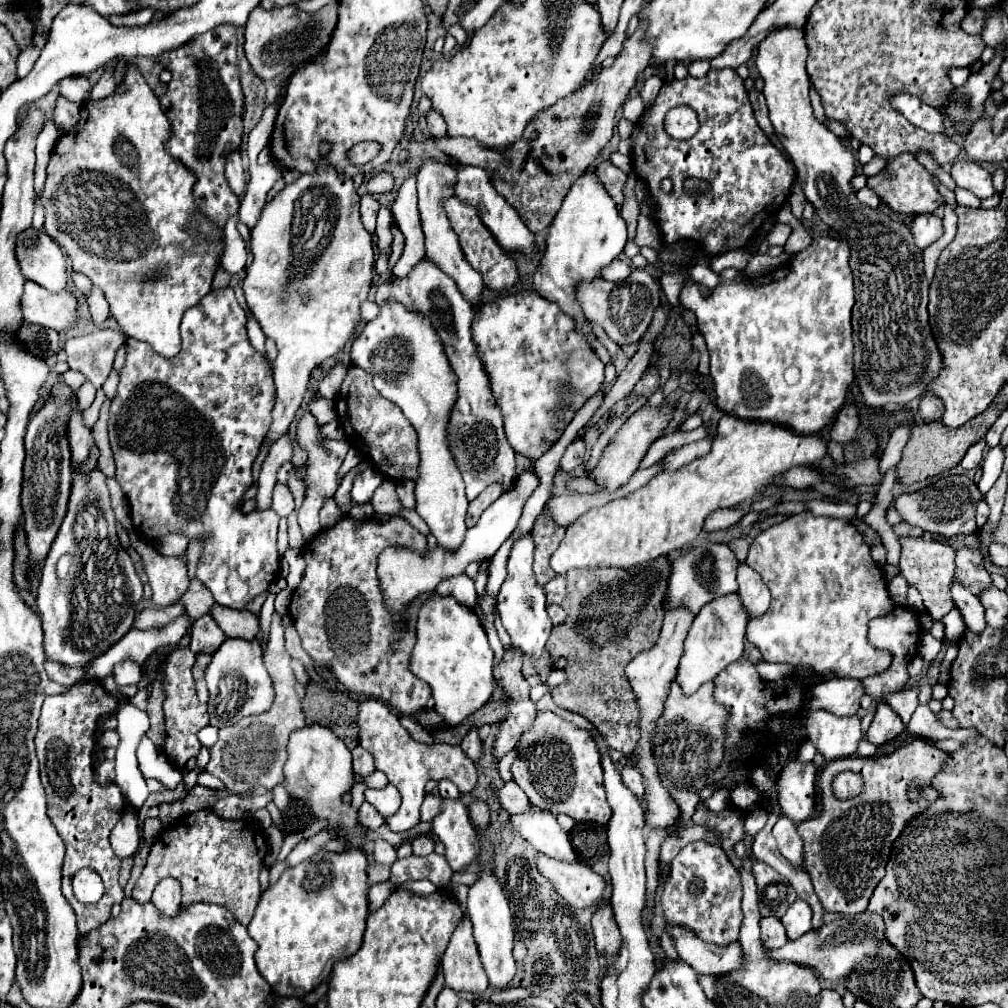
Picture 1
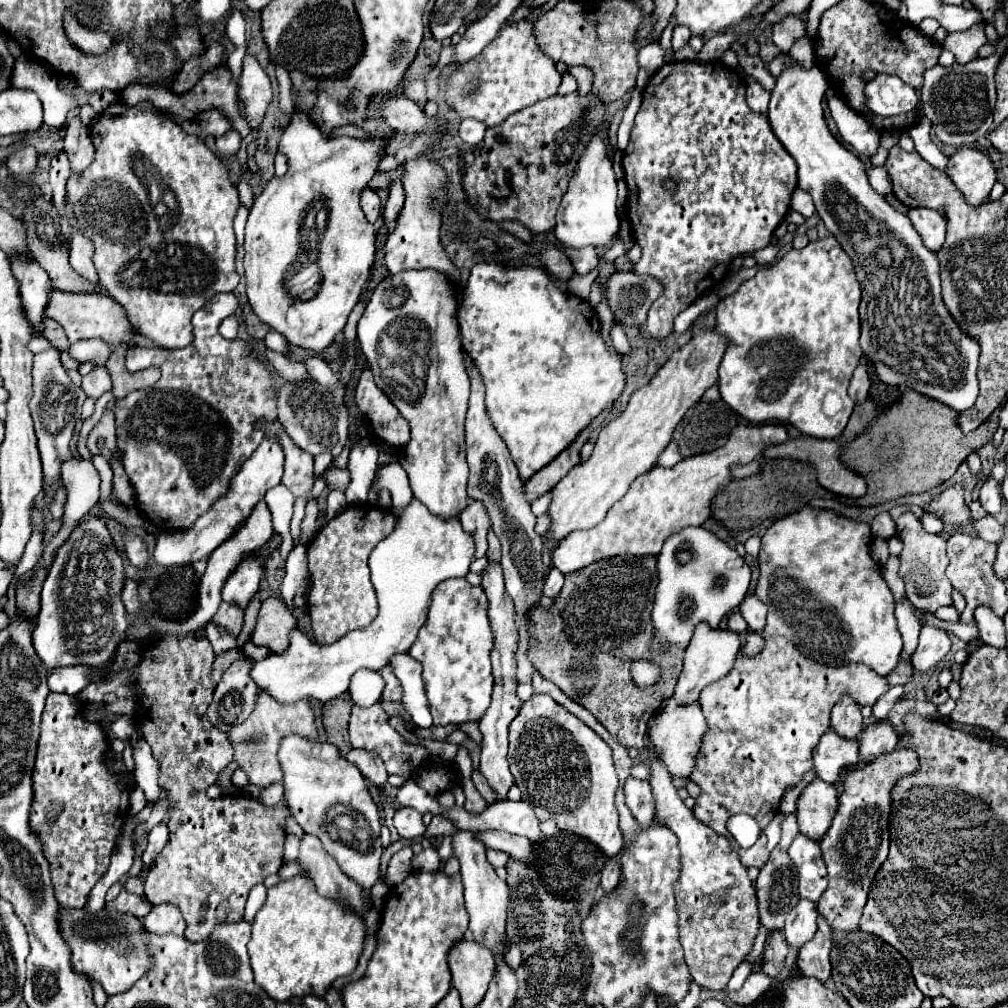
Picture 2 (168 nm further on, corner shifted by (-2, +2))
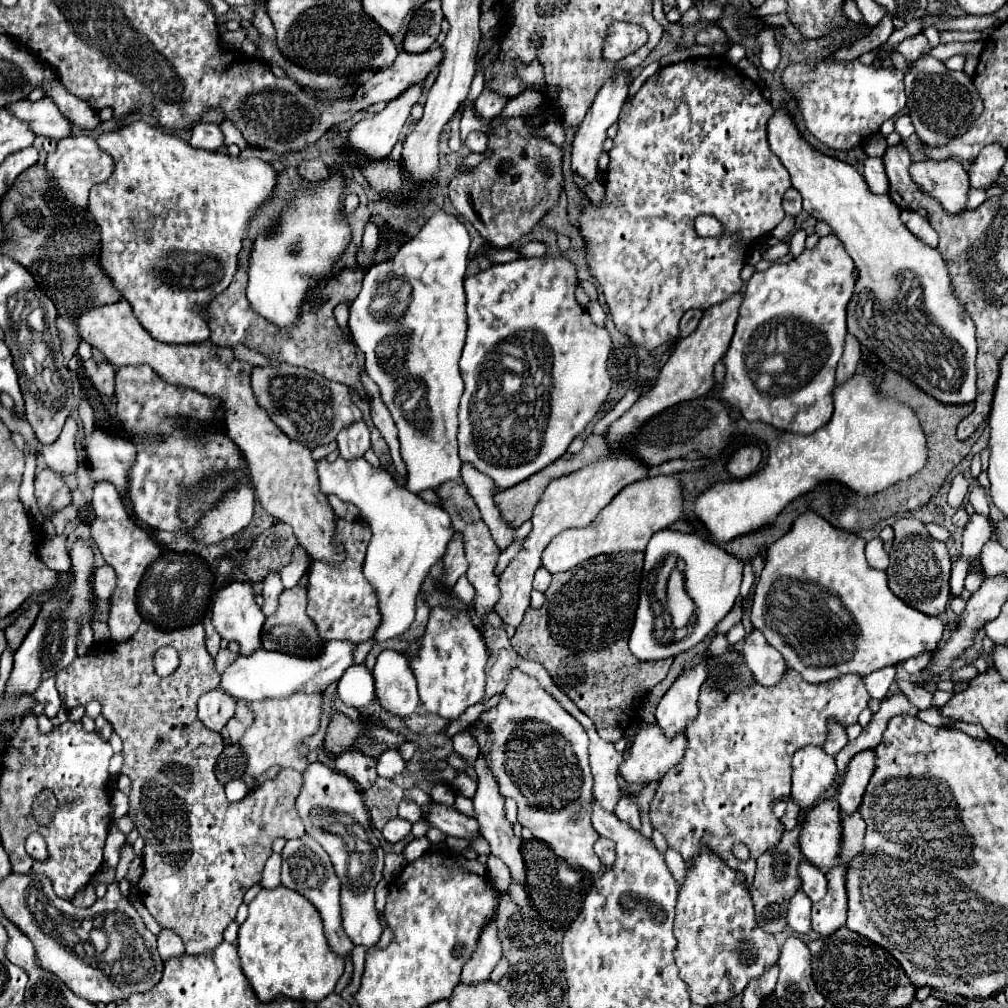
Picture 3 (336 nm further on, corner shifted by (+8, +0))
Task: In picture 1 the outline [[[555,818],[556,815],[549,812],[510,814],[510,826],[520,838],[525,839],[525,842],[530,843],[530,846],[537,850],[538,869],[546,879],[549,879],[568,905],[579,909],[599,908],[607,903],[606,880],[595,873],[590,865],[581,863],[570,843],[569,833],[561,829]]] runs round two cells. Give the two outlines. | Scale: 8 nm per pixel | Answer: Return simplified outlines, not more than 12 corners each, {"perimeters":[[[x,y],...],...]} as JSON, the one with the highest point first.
{"perimeters":[[[549,812],[510,814],[510,826],[538,853],[581,863],[569,833]],[[539,853],[538,869],[568,905],[606,904],[606,880],[586,863]]]}

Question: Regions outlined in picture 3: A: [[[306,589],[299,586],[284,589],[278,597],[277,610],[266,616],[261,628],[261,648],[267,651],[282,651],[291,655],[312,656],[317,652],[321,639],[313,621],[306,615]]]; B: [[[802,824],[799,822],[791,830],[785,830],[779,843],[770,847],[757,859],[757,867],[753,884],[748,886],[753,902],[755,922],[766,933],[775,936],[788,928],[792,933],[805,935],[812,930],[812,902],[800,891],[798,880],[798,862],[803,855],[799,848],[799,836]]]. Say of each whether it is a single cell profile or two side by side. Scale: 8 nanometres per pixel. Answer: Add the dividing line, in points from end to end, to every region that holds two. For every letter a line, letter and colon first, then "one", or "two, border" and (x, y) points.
A: one
B: two, border (799, 889), (788, 902), (785, 916), (786, 927)

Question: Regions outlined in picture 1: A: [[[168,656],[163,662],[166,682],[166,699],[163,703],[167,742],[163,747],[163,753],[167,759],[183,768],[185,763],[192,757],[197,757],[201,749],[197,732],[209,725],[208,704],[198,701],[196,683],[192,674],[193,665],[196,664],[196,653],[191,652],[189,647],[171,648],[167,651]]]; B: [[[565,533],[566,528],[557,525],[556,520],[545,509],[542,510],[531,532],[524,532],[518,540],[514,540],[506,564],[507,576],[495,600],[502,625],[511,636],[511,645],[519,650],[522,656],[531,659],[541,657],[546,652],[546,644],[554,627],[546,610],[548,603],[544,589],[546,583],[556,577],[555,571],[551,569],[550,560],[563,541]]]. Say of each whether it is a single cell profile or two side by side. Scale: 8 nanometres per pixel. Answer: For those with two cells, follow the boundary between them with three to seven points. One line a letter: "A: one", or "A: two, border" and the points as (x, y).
A: one
B: two, border (530, 532), (533, 543), (531, 567), (535, 582), (543, 590)

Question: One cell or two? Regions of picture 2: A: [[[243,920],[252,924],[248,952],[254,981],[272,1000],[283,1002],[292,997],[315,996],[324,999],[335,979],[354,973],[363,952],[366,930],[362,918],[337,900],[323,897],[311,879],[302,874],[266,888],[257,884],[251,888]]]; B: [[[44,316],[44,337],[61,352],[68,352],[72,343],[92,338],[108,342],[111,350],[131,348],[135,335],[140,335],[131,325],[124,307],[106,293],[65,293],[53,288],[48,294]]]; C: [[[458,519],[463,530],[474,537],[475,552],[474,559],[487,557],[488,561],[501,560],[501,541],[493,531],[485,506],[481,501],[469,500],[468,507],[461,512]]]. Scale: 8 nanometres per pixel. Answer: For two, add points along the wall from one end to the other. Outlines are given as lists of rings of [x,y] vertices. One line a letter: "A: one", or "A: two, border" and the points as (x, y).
A: two, border (267, 888), (264, 902), (254, 915), (252, 923)
B: two, border (46, 318), (51, 317), (62, 328), (70, 343)
C: two, border (491, 527), (486, 533), (487, 548), (484, 553), (486, 556)

